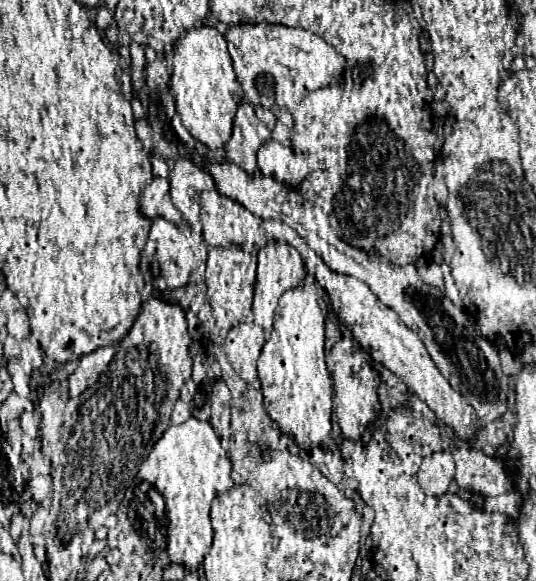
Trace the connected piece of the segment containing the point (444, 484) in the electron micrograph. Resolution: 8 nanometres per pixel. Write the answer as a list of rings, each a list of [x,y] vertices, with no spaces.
[[[450,449],[434,451],[432,455],[424,457],[418,469],[418,481],[428,495],[444,495],[448,491],[452,473],[454,473],[454,461]]]

